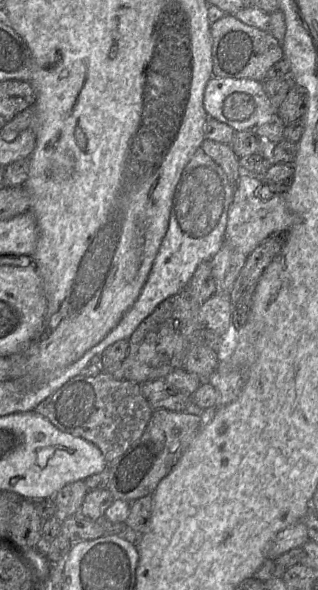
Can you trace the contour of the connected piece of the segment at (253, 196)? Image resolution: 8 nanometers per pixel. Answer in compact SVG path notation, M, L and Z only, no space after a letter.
M245 173L239 175L228 212L224 244L248 256L270 235L287 232L292 223L293 216L286 206L284 195L272 192L261 179Z

